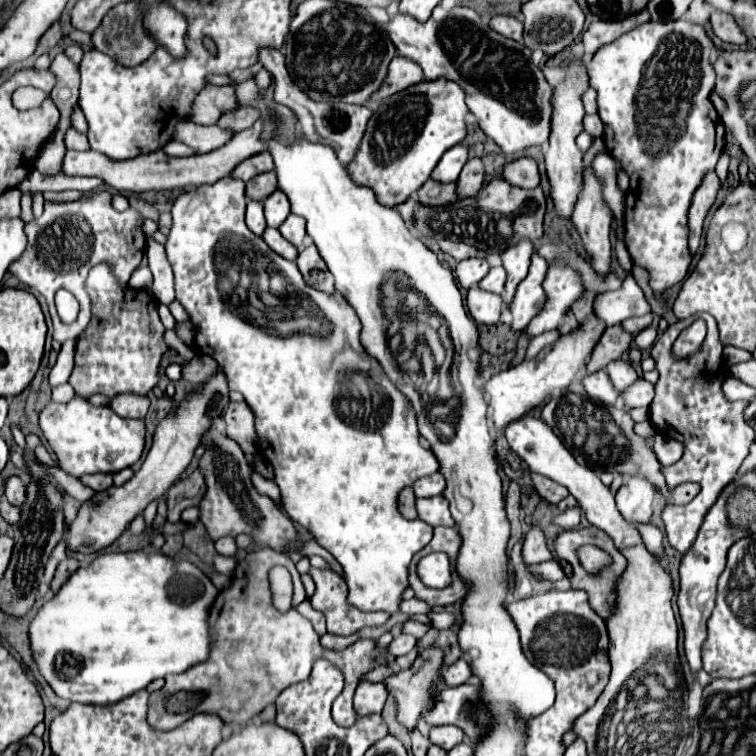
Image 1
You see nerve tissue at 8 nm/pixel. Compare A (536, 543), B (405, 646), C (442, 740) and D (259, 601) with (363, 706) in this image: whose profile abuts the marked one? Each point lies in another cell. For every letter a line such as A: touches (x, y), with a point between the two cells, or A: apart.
A: apart
B: apart
C: apart
D: touches (352, 702)

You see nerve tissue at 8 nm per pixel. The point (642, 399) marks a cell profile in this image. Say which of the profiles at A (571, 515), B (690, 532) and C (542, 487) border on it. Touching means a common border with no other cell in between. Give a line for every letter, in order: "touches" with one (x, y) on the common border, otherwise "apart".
A: apart
B: touches (653, 397)
C: apart

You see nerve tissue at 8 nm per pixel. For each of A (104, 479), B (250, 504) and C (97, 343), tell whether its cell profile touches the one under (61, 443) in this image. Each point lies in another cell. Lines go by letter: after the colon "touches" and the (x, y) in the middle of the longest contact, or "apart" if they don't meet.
A: touches (96, 473)
B: apart
C: touches (81, 395)

